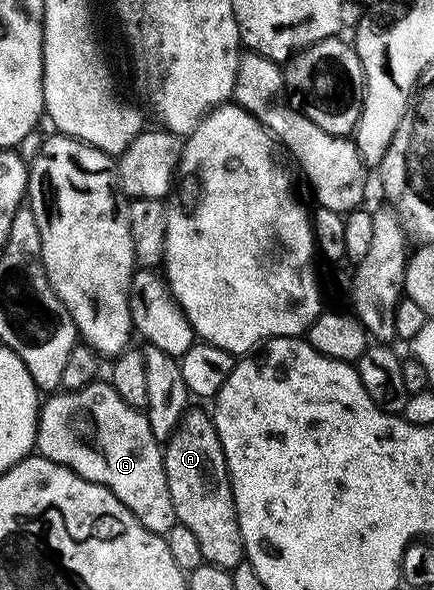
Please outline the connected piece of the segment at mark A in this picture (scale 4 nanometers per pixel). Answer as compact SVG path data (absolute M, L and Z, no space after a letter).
M187 408L174 433L164 442L162 462L168 495L172 495L172 507L178 516L177 524L188 527L196 535L205 564L234 570L244 560L240 523L222 444L214 418L207 410L205 413L202 409Z

